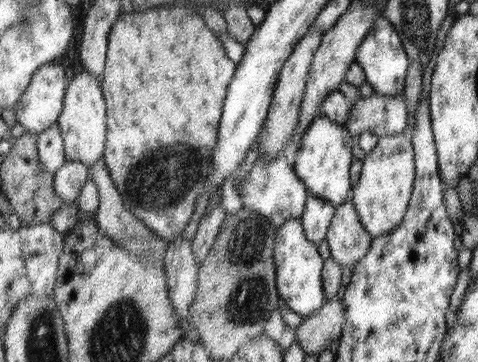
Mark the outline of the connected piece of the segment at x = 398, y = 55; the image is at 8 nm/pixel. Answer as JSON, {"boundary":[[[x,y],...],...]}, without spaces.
{"boundary":[[[381,16],[376,21],[370,35],[364,39],[364,43],[358,48],[356,63],[365,70],[367,82],[372,86],[374,92],[386,96],[394,96],[404,92],[411,57],[408,56],[395,24],[392,24],[386,17]]]}

